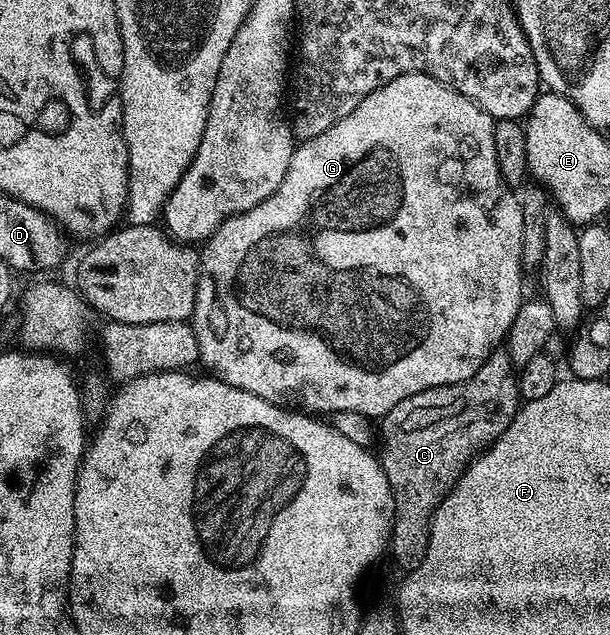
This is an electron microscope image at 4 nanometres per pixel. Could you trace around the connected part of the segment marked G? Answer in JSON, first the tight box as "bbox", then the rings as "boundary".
{"bbox":[192,73,524,417],"boundary":[[[404,73],[400,77],[396,77],[396,81],[388,81],[388,85],[368,93],[368,97],[364,97],[364,101],[360,101],[360,105],[356,105],[356,109],[352,109],[352,113],[348,113],[348,117],[340,117],[340,121],[336,121],[336,125],[324,129],[324,133],[311,139],[301,140],[294,148],[292,161],[288,165],[288,173],[284,173],[284,181],[280,181],[276,193],[272,193],[252,209],[224,219],[221,225],[211,233],[210,238],[205,240],[203,247],[206,248],[201,248],[198,256],[198,288],[196,289],[196,301],[192,316],[192,326],[196,333],[198,358],[201,366],[206,366],[210,370],[207,372],[213,378],[221,379],[223,383],[232,385],[236,389],[244,389],[278,407],[297,409],[299,412],[313,413],[318,417],[331,417],[342,410],[352,410],[353,413],[362,413],[369,417],[385,417],[393,407],[400,405],[400,401],[404,401],[416,393],[427,391],[433,387],[468,381],[468,377],[472,377],[481,369],[488,356],[503,346],[506,334],[510,332],[512,321],[516,321],[516,313],[524,302],[524,296],[522,296],[524,272],[520,261],[524,221],[520,217],[517,194],[504,181],[504,177],[500,173],[500,165],[496,165],[496,145],[492,141],[494,120],[483,107],[461,95],[455,87],[449,87],[436,81],[436,77],[424,73]]]}

